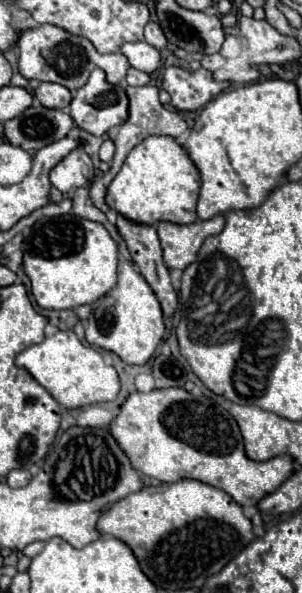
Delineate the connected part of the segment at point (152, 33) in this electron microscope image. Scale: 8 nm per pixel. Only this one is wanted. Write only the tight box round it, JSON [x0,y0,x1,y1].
[145,22,167,50]

